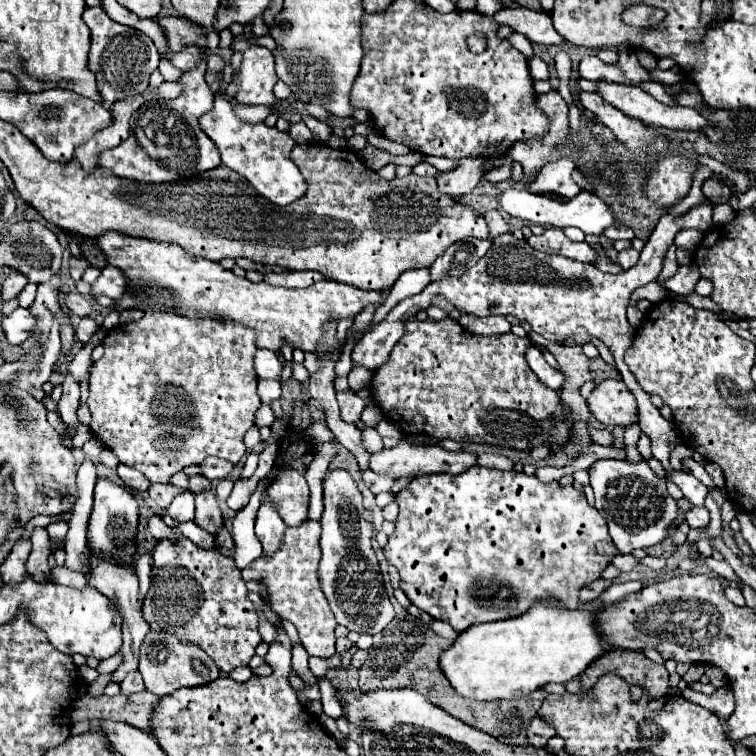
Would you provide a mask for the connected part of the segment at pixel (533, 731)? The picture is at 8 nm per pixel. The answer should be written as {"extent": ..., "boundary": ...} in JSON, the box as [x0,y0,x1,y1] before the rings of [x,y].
{"extent":[527,717,555,747],"boundary":[[[535,717],[527,727],[527,743],[533,747],[545,747],[547,739],[553,735],[555,735],[555,731],[545,721],[541,721],[539,717]]]}

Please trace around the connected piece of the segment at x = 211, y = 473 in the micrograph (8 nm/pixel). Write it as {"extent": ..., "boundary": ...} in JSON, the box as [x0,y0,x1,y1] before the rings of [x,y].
{"extent":[199,457,233,481],"boundary":[[[207,457],[207,461],[203,461],[203,465],[199,465],[199,469],[201,469],[201,475],[207,477],[209,481],[221,481],[231,473],[233,465],[219,457]]]}

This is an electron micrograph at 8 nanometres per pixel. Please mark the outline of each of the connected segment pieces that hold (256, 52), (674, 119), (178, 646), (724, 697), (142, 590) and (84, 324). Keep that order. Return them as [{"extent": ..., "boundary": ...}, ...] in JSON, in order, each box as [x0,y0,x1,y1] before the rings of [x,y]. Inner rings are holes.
[{"extent":[235,45,279,107],"boundary":[[[253,45],[247,51],[243,51],[243,61],[239,71],[235,73],[235,79],[235,101],[239,105],[273,107],[277,103],[273,87],[279,81],[279,77],[275,73],[275,57],[267,47]]]},{"extent":[599,83,709,131],"boundary":[[[599,83],[599,95],[611,103],[613,107],[617,107],[619,111],[623,111],[625,115],[639,119],[647,125],[657,125],[657,127],[667,127],[667,129],[677,129],[677,131],[703,131],[709,125],[709,119],[703,117],[697,109],[689,109],[689,107],[681,107],[681,105],[665,105],[659,103],[657,99],[653,99],[649,93],[641,91],[639,87],[631,87],[631,85],[619,85],[619,83]]]},{"extent":[139,631,219,697],"boundary":[[[151,631],[141,645],[139,673],[143,675],[145,689],[157,697],[167,697],[183,687],[207,685],[219,677],[219,669],[203,649],[193,643],[181,643],[177,637],[157,631]]]},{"extent":[683,687,735,719],"boundary":[[[687,687],[683,691],[683,697],[693,701],[695,705],[701,705],[701,707],[717,713],[723,719],[727,719],[735,709],[735,699],[733,699],[733,693],[729,687],[719,687],[713,695],[705,695],[705,693],[699,693],[693,691],[691,687]]]},{"extent":[136,555,151,602],"boundary":[[[139,555],[136,559],[136,573],[139,579],[139,599],[143,602],[151,586],[151,556]]]},{"extent":[75,317,97,344],"boundary":[[[85,317],[79,325],[77,325],[77,329],[75,329],[76,338],[82,342],[83,344],[87,343],[90,340],[90,337],[97,331],[97,323],[93,321],[93,319],[89,319],[89,317]]]}]

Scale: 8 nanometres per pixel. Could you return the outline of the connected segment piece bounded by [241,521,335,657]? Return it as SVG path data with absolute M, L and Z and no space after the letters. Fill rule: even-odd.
M303 521L297 527L287 527L283 535L283 545L273 555L261 555L259 559L251 561L249 567L241 571L245 581L259 581L267 587L269 605L281 617L291 621L301 637L301 643L309 655L315 657L333 657L335 655L335 617L329 609L329 603L323 595L319 585L319 533L321 525L317 521ZM269 573L281 573L269 579Z

